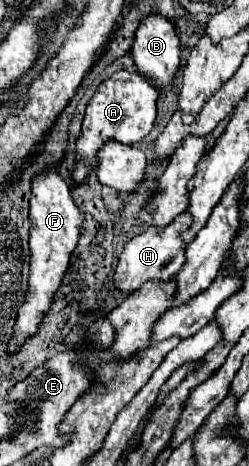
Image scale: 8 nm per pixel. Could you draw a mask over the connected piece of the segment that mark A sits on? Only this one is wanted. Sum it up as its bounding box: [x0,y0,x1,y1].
[72,70,158,184]

